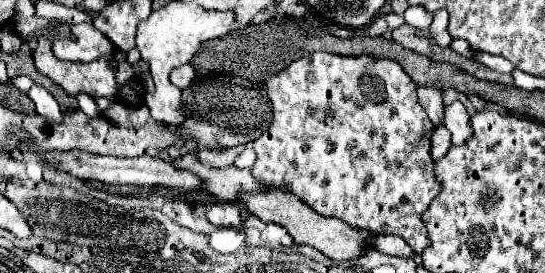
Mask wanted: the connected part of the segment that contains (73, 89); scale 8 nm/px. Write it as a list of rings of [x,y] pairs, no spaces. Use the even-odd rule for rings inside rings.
[[[39,38],[37,48],[33,52],[35,68],[51,78],[57,86],[65,90],[69,96],[87,94],[91,98],[113,98],[117,94],[115,72],[101,58],[99,62],[65,62],[53,56],[51,44],[45,38]]]

